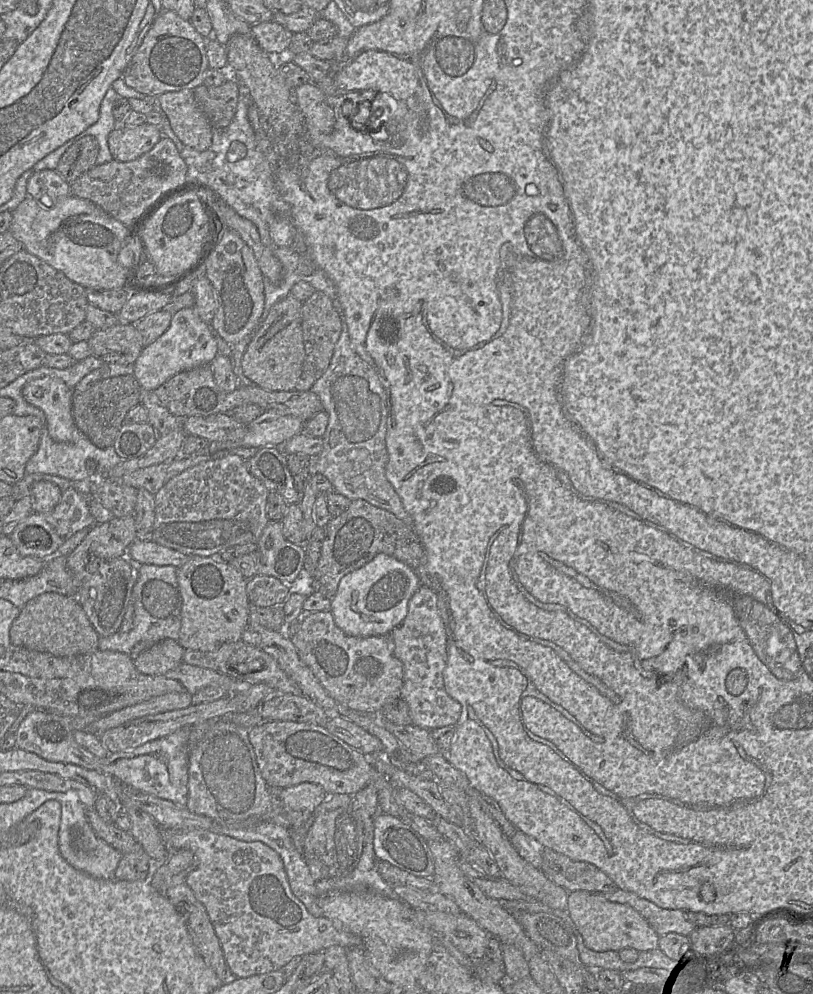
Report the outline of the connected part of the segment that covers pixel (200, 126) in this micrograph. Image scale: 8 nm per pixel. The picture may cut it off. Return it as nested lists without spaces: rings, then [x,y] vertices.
[[[193,90],[165,92],[157,97],[158,109],[164,113],[181,143],[196,151],[207,150],[212,143],[213,128],[197,104]]]

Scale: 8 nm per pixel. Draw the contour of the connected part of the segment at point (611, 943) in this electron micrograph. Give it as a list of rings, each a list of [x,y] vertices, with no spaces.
[[[574,891],[568,895],[567,912],[581,934],[584,945],[596,952],[633,948],[638,952],[658,947],[659,935],[631,906],[606,900],[598,893]]]

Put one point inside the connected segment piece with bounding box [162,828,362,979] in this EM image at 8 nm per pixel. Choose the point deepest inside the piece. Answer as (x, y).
(261, 925)

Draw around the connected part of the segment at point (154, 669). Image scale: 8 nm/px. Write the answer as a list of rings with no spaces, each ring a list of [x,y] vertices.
[[[166,638],[141,652],[134,665],[142,674],[162,675],[182,663],[184,650],[176,640]]]

